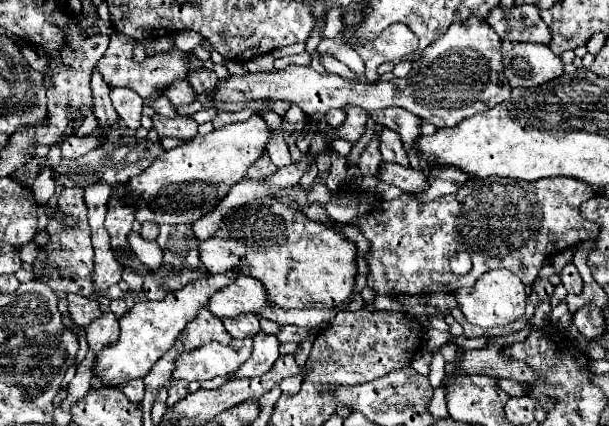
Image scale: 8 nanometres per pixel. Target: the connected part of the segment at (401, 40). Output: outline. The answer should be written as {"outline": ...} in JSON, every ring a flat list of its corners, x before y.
{"outline":[[394,23,384,29,379,37,367,45,359,45,357,53,365,63,365,77,369,83,377,83,377,67,387,61,403,59,417,49,417,37,403,23]]}

